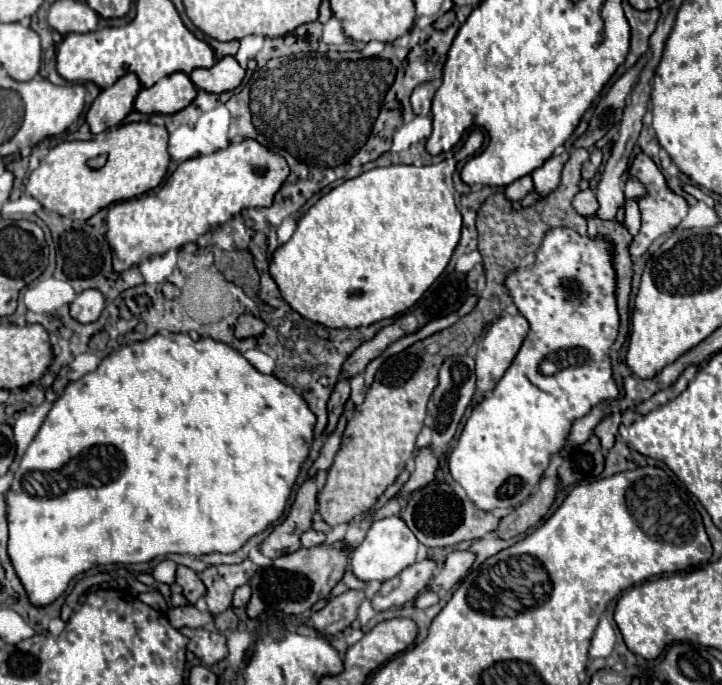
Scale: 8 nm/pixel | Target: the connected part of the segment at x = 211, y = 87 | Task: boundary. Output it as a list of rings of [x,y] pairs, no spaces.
[[[225,56],[217,60],[213,68],[195,68],[189,74],[189,78],[199,90],[215,92],[215,94],[235,90],[243,82],[243,76],[245,70],[239,66],[239,62],[233,56]]]

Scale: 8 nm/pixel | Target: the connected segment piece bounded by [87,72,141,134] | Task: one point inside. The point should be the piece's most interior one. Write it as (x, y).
(113, 104)

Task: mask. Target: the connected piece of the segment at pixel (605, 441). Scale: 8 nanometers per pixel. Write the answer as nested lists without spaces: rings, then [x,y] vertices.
[[[611,414],[610,416],[605,416],[601,422],[597,424],[597,428],[595,428],[595,434],[599,436],[599,440],[601,440],[601,446],[603,446],[603,450],[605,450],[605,452],[607,452],[607,450],[613,446],[613,442],[615,442],[616,434],[620,424],[621,414]]]

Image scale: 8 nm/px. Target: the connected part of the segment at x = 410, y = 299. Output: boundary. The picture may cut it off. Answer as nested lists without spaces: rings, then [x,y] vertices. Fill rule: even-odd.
[[[453,158],[443,160],[439,164],[433,164],[433,166],[421,166],[421,168],[417,168],[417,166],[405,166],[405,164],[385,166],[385,168],[373,168],[373,170],[363,172],[357,178],[345,180],[343,184],[339,184],[337,188],[333,188],[329,194],[321,196],[309,208],[309,212],[305,212],[301,216],[301,220],[299,220],[293,236],[273,252],[269,272],[271,272],[271,278],[275,280],[275,284],[279,286],[285,302],[295,312],[299,312],[303,318],[319,322],[319,324],[323,324],[327,328],[371,326],[371,324],[375,324],[379,320],[393,318],[393,316],[405,312],[407,308],[411,308],[423,296],[423,292],[439,278],[439,274],[445,270],[445,266],[449,264],[453,250],[455,250],[455,246],[457,246],[457,242],[461,238],[462,216],[459,214],[459,210],[455,206],[455,198],[451,194],[451,176],[453,176],[453,172],[455,172],[455,160]]]

